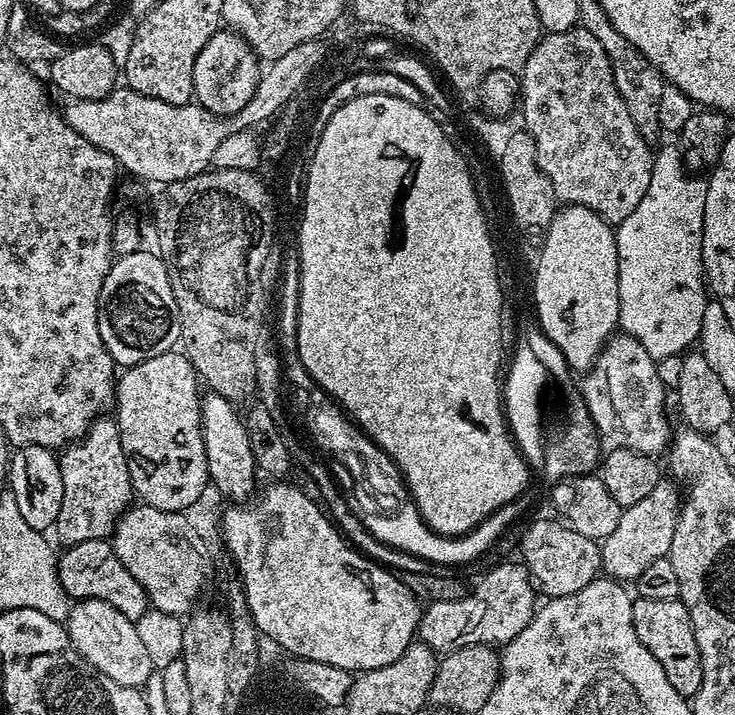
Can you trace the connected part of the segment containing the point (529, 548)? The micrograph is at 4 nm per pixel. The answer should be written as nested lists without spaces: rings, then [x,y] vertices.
[[[551,519],[534,521],[520,540],[520,552],[524,555],[522,563],[538,585],[539,591],[543,595],[545,592],[548,598],[582,590],[582,586],[597,579],[602,568],[601,545],[597,541],[586,538],[586,534],[578,534],[578,530],[568,527],[559,519]]]

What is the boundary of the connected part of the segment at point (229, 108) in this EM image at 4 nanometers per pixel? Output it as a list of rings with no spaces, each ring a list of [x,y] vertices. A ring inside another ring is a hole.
[[[221,30],[213,34],[210,42],[202,46],[198,62],[194,62],[194,100],[197,105],[218,117],[233,115],[242,110],[258,86],[262,64],[248,43],[237,32]]]

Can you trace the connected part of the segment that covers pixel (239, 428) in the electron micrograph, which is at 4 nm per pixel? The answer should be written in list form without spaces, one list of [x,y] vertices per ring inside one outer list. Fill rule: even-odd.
[[[208,394],[200,401],[200,425],[202,426],[204,449],[206,450],[206,462],[208,463],[208,479],[213,489],[217,488],[224,496],[229,496],[229,501],[244,502],[257,491],[256,474],[258,467],[256,456],[252,453],[251,438],[248,436],[248,428],[242,419],[241,413],[236,413],[237,405],[231,400],[215,394]]]

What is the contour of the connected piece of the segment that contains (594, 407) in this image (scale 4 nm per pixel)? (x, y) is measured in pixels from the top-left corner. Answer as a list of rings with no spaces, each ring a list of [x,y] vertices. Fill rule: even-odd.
[[[627,334],[609,337],[580,385],[597,432],[609,445],[651,457],[661,455],[671,445],[672,425],[666,418],[665,402],[668,390],[662,386],[656,361],[637,339]]]

